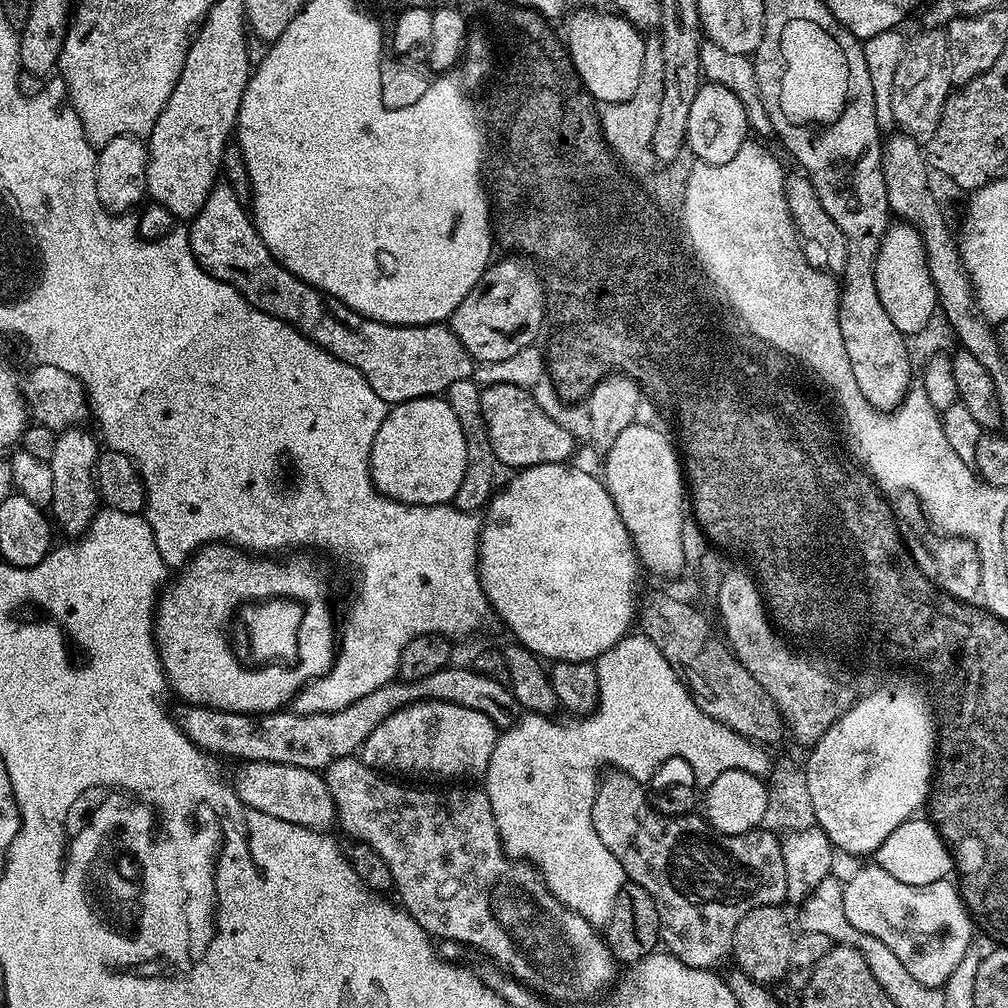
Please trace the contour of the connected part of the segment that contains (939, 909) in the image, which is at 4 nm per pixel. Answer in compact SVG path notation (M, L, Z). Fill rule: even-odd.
M869 866L858 869L849 880L843 881L843 886L842 906L850 926L867 936L878 938L878 942L882 942L882 946L891 950L898 957L898 962L906 966L908 973L914 977L914 982L922 986L942 989L950 974L957 969L958 962L973 947L972 917L964 905L959 887L951 879L932 882L930 886L906 886L906 882L898 882L898 878L886 874L886 870Z

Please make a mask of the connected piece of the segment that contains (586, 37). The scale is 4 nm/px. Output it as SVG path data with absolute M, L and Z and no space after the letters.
M612 10L580 11L573 11L567 17L566 47L572 56L576 72L582 78L586 90L601 105L626 102L626 98L630 98L630 94L638 90L638 78L642 78L646 40L645 37L640 37L643 36L641 29L635 28L624 16Z

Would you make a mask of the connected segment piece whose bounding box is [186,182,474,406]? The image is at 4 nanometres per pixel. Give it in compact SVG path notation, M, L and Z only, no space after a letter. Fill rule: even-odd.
M217 182L212 185L210 194L198 210L198 214L190 221L192 229L186 232L192 253L197 265L205 268L214 278L234 286L242 298L253 304L258 310L270 314L279 320L285 320L293 325L303 336L307 336L313 344L325 348L334 358L354 366L370 382L374 394L382 398L385 404L391 406L400 404L403 400L417 400L423 396L439 397L456 380L467 380L473 375L474 361L472 355L458 342L451 327L443 323L435 324L383 324L366 316L360 316L354 310L347 308L332 296L327 296L317 288L312 288L304 280L298 279L290 270L286 270L266 250L262 238L252 225L252 217L245 201L227 184Z

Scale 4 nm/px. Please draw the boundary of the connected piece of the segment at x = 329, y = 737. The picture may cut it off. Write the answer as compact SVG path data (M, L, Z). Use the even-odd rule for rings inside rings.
M449 666L430 674L430 678L393 679L386 686L374 690L374 694L366 694L366 698L358 698L358 702L346 706L346 710L337 712L305 716L299 710L249 714L203 708L198 703L183 703L180 709L175 709L174 715L176 724L186 734L186 738L190 738L194 746L198 746L213 757L229 756L232 762L245 760L280 762L286 766L324 770L335 760L359 753L366 738L370 738L372 731L382 722L386 722L390 714L416 704L420 700L441 700L466 706L470 710L478 710L486 714L486 718L490 718L490 722L498 730L512 727L518 719L518 712L514 707L512 693L507 683L491 680L472 666L468 668Z

